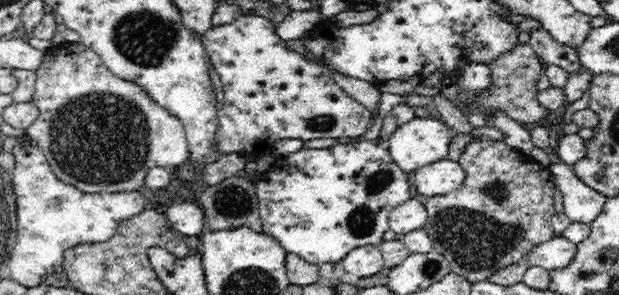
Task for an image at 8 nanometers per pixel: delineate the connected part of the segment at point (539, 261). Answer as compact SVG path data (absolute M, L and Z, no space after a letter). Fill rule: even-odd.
M555 235L552 239L531 249L525 261L530 266L540 266L547 270L561 270L574 257L577 247L575 243Z

